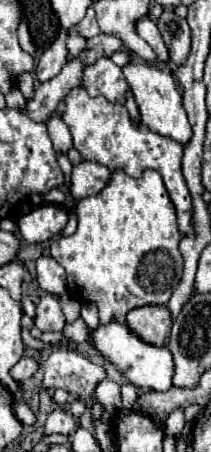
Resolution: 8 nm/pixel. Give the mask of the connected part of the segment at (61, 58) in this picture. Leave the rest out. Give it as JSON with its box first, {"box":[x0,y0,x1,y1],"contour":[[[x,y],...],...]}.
{"box":[36,28,68,82],"contour":[[[62,28],[58,38],[54,40],[54,44],[50,44],[50,48],[46,48],[44,54],[40,56],[38,66],[36,66],[38,82],[46,82],[46,80],[54,78],[62,70],[62,66],[66,64],[66,58],[68,58],[66,38],[68,38],[68,30]]]}

